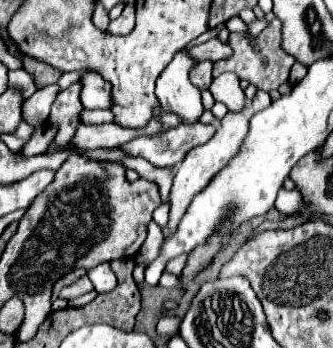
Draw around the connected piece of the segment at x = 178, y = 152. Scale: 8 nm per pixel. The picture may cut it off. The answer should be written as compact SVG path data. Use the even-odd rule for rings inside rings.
M183 125L171 127L157 135L135 137L116 149L122 149L131 157L143 157L155 167L173 167L189 153L189 149L207 143L215 133L213 125Z

